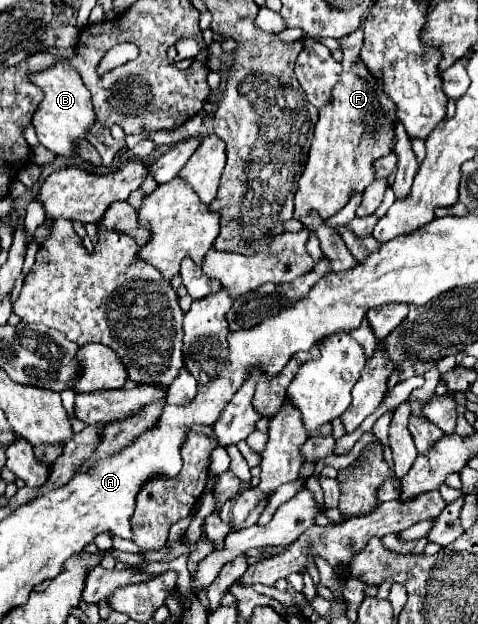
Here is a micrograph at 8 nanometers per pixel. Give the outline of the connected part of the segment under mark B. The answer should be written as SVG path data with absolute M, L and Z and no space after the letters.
M57 63L41 73L31 75L31 81L43 89L45 97L33 115L33 127L37 131L39 143L51 149L57 157L71 161L77 157L79 141L83 141L89 129L95 125L95 113L91 103L91 93L85 87L79 71L69 69L69 63Z

